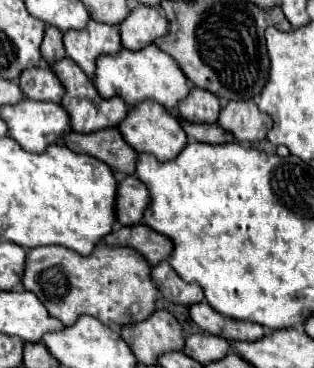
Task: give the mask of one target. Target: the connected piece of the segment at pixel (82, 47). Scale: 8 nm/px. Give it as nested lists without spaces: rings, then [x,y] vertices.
[[[90,21],[88,29],[70,31],[68,35],[64,35],[64,47],[68,57],[88,75],[88,79],[94,79],[96,59],[100,55],[120,53],[122,41],[116,27]]]

